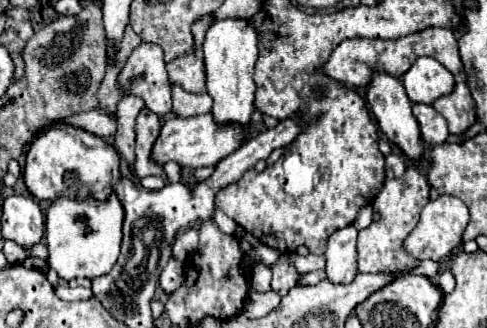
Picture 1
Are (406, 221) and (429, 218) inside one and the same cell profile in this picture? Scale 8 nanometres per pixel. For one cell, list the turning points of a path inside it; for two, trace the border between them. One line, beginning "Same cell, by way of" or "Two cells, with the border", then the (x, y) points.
Two cells, with the border (417, 260), (411, 255), (405, 254), (402, 243), (414, 230), (414, 227), (416, 227), (420, 220), (422, 209), (431, 200)

